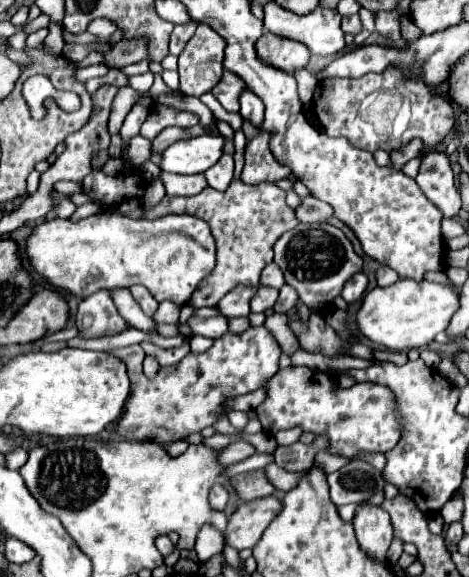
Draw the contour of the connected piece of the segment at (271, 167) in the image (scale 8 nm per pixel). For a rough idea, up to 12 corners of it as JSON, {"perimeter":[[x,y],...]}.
{"perimeter":[[269,133],[247,143],[241,181],[275,183],[291,173],[269,151]]}

